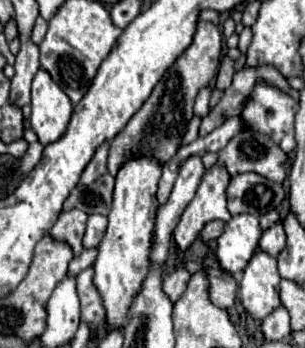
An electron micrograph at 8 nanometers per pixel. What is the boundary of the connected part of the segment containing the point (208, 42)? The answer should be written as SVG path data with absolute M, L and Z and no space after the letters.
M200 19L190 47L164 73L164 77L158 81L150 97L134 113L128 125L110 141L110 155L108 155L110 175L116 175L116 171L122 167L122 163L128 159L130 153L152 155L152 157L158 157L162 163L166 163L178 151L186 125L194 115L192 113L194 99L202 87L210 85L216 79L220 55L222 55L222 33L218 25Z

